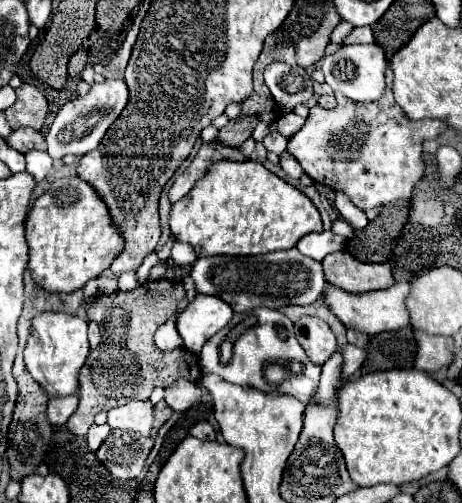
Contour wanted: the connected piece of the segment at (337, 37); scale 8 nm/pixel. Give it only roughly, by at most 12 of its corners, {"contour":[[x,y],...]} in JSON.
{"contour":[[342,23],[332,31],[332,43],[342,45],[354,29],[352,23]]}

